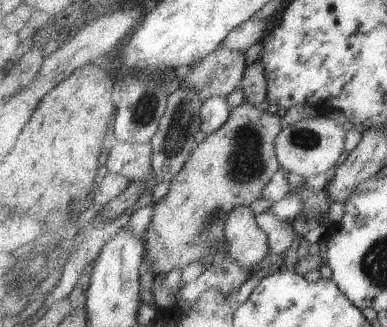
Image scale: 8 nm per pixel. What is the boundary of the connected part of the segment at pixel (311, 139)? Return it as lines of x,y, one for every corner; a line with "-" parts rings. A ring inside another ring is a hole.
324,116
306,118
282,130
275,144
279,164
284,171
294,173
300,177
310,177
324,174
336,166
344,152
344,138
346,130
341,124

